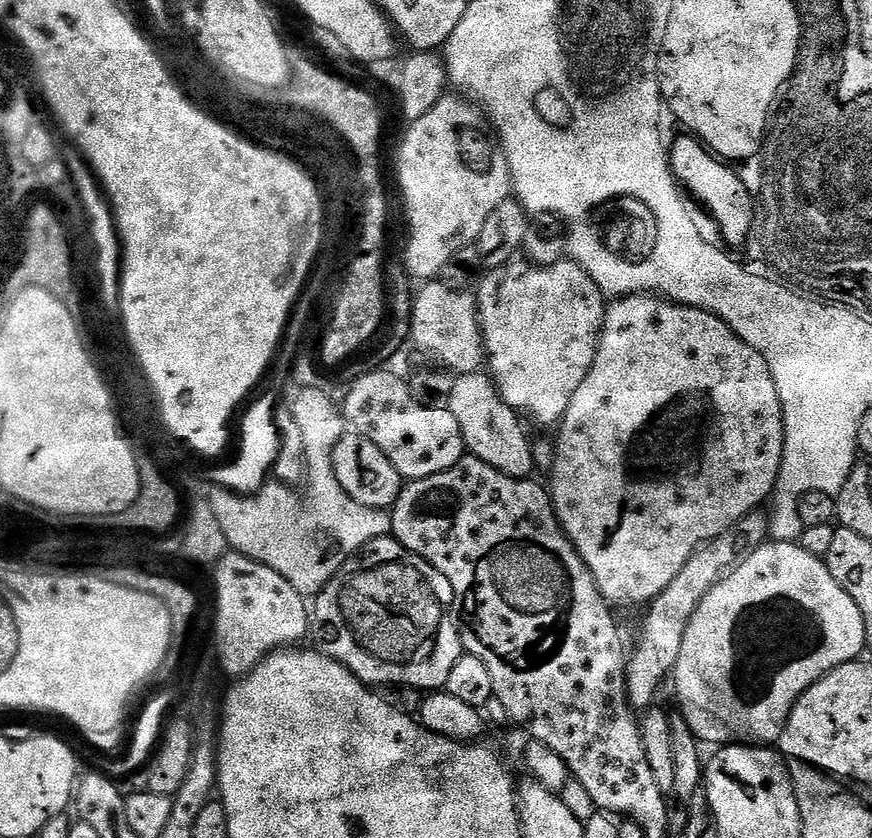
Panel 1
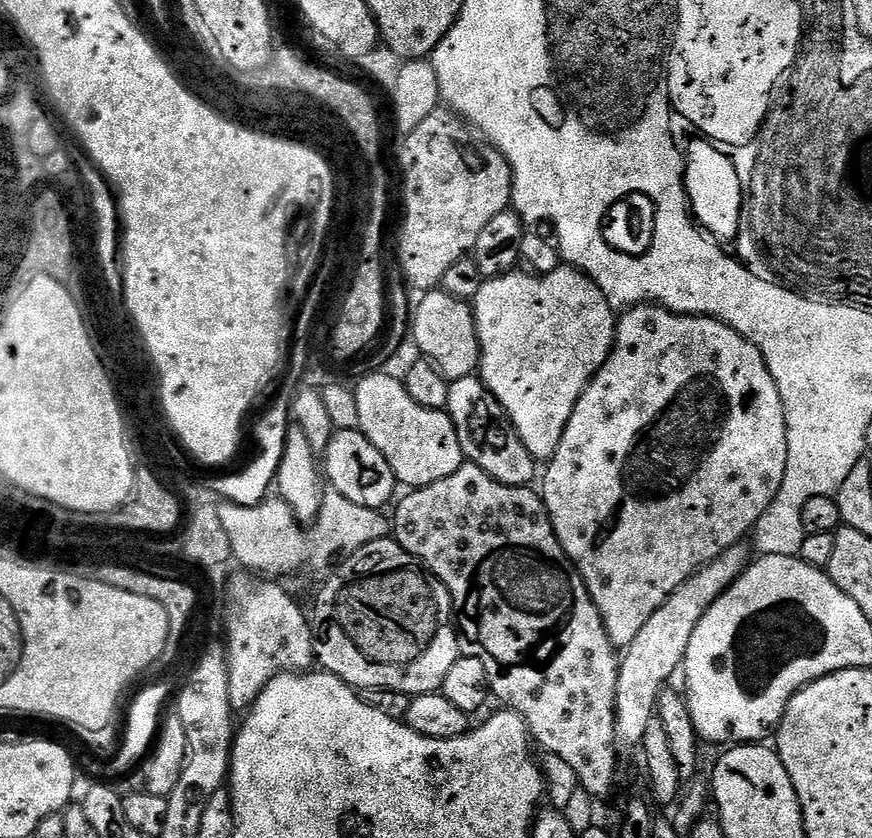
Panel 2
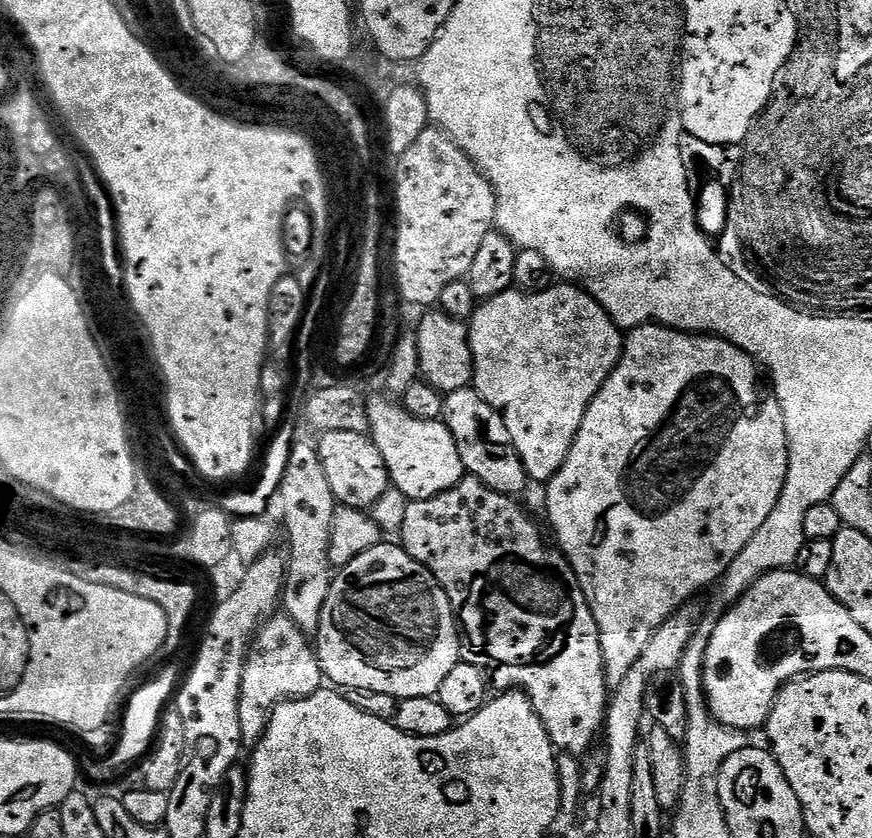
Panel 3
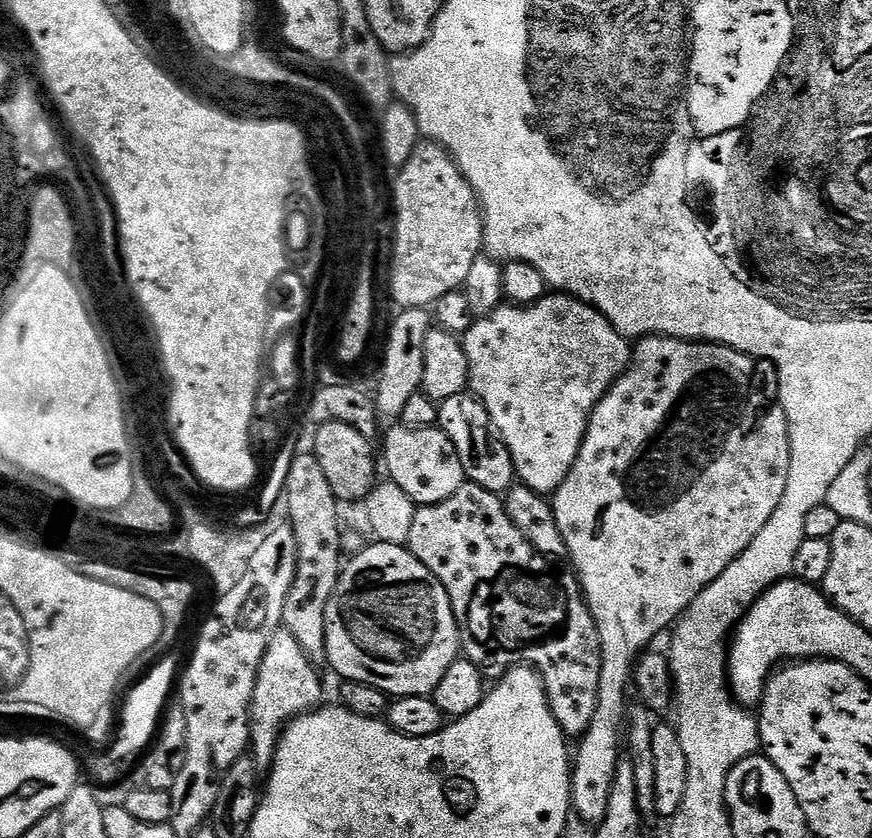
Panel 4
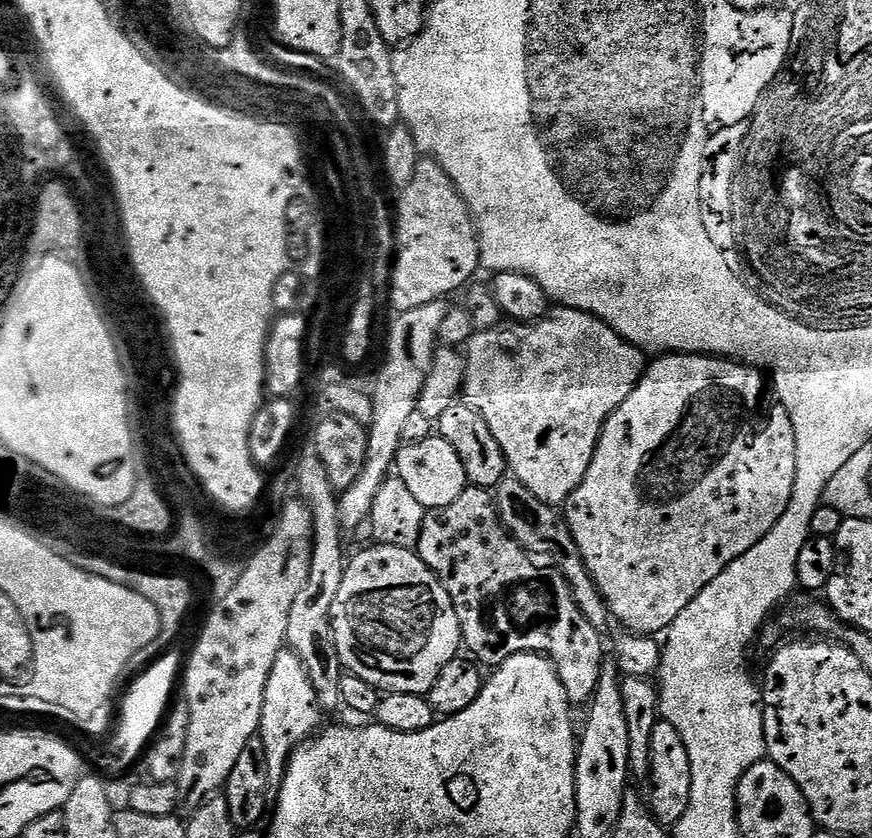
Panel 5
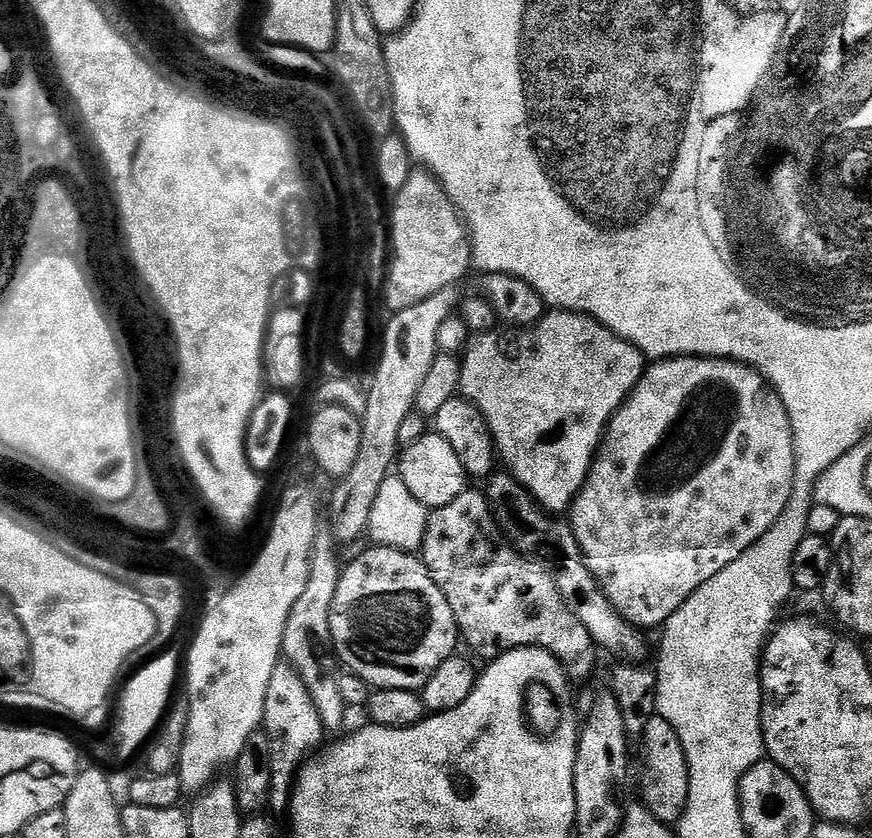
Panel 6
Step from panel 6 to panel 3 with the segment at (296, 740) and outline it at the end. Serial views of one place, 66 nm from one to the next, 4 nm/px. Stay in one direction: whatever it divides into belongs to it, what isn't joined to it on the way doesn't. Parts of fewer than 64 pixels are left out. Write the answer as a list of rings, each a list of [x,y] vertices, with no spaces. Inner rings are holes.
[[[283,614],[269,616],[256,629],[248,650],[248,661],[244,664],[238,704],[243,743],[254,746],[264,737],[272,711],[283,700],[318,692],[325,680],[320,660],[316,657],[316,649],[306,633],[289,616]]]

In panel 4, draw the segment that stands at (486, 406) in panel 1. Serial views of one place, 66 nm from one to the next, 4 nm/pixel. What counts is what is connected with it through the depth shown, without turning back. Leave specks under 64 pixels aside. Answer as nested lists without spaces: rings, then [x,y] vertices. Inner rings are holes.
[[[463,392],[454,398],[439,401],[438,407],[440,409],[438,427],[444,431],[446,438],[450,438],[450,442],[454,442],[454,450],[458,450],[458,458],[462,462],[465,477],[471,483],[491,492],[507,493],[508,489],[517,483],[516,467],[510,450],[492,424],[484,403],[468,392]]]

